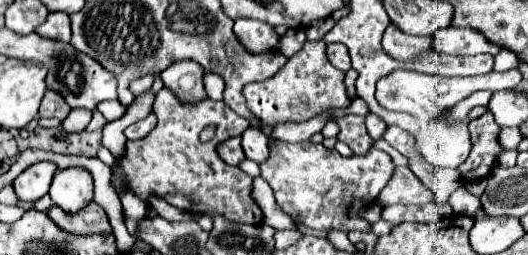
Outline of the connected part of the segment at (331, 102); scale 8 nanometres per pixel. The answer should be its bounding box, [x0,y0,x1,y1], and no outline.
[243,41,351,143]

